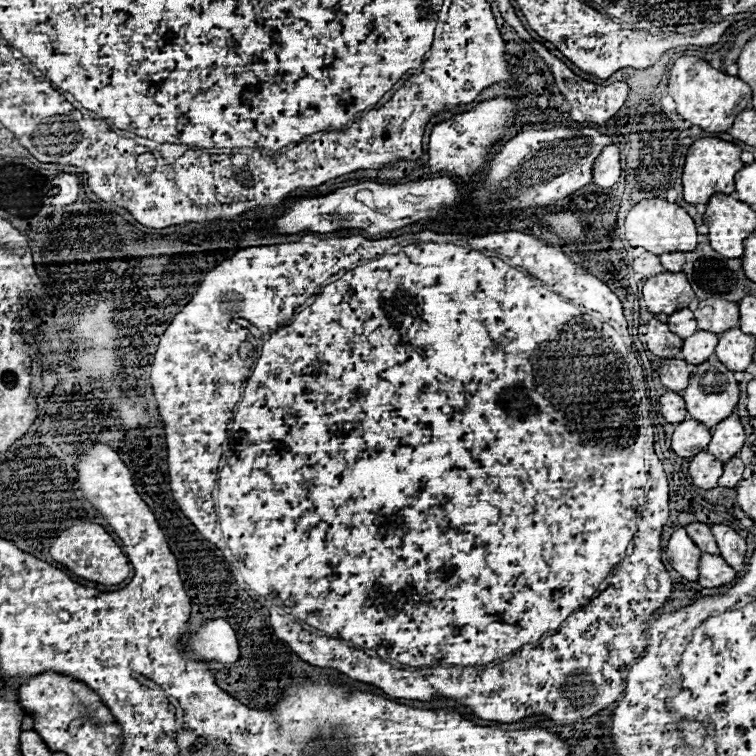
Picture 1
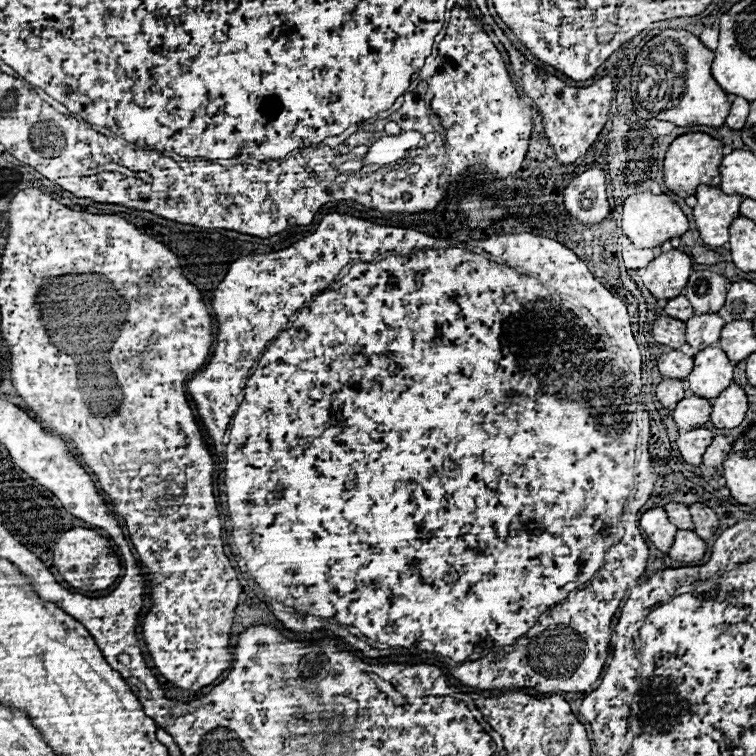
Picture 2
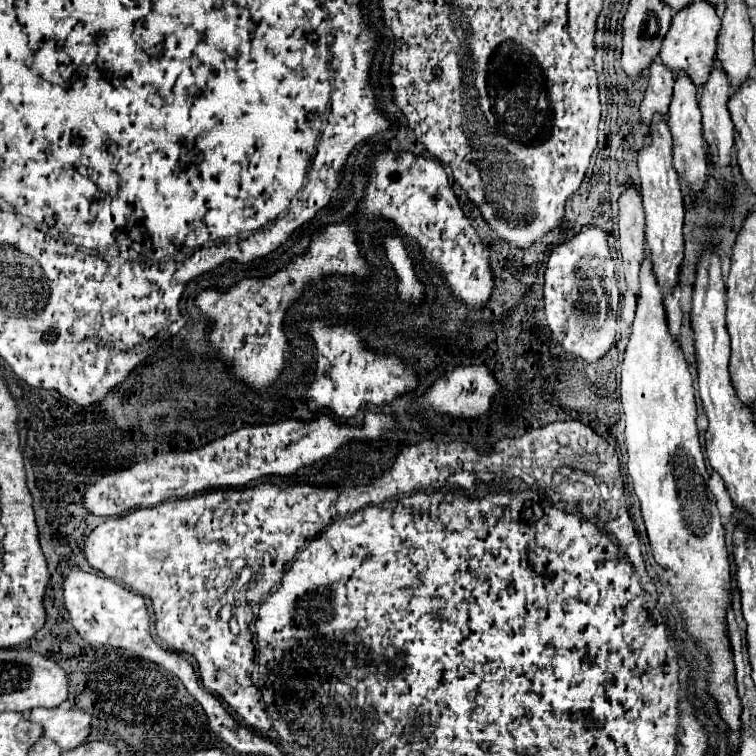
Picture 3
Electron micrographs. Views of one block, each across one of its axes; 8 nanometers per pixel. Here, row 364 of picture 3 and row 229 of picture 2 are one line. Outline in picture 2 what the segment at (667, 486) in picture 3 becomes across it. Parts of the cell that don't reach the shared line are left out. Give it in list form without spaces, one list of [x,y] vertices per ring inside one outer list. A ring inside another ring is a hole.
[[[642,192],[642,194],[632,194],[626,198],[624,216],[622,216],[622,230],[634,246],[654,248],[654,246],[662,246],[666,240],[680,238],[688,230],[688,218],[668,194]]]

